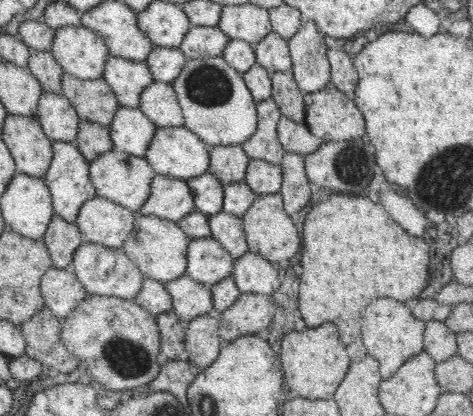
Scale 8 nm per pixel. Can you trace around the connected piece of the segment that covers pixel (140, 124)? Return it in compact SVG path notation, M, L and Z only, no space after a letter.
M118 106L110 124L110 139L116 151L144 158L157 126L139 108Z

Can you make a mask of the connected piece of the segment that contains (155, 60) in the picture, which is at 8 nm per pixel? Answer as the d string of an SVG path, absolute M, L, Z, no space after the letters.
M154 46L145 62L155 81L172 84L179 78L187 59L179 48Z

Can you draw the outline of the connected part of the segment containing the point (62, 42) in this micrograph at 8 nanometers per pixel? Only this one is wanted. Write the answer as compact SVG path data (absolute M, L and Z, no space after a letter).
M84 26L54 29L49 52L65 74L81 80L103 79L104 66L110 55L104 39Z

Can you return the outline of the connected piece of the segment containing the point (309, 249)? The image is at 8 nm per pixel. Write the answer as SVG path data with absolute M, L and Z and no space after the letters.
M332 194L326 201L318 201L312 206L304 222L302 248L298 255L304 268L299 276L298 310L308 327L318 328L348 312L364 310L364 306L382 296L396 298L403 303L410 298L417 298L428 286L429 254L429 246L424 238L410 236L390 218L390 214L380 204L372 202L368 196Z

